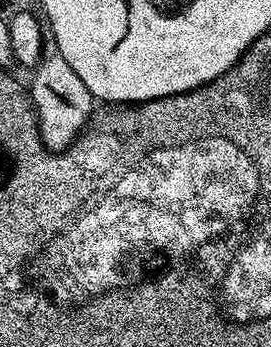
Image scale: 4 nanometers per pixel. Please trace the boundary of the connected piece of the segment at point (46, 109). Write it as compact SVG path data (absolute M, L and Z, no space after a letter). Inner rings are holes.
M53 40L43 45L42 61L33 67L32 74L34 79L28 82L28 89L38 117L38 135L48 150L67 150L78 141L79 134L85 130L90 115L96 109L94 94L88 92L84 80L72 72L72 64L68 64L68 60L64 60L64 56L58 53L58 45Z

